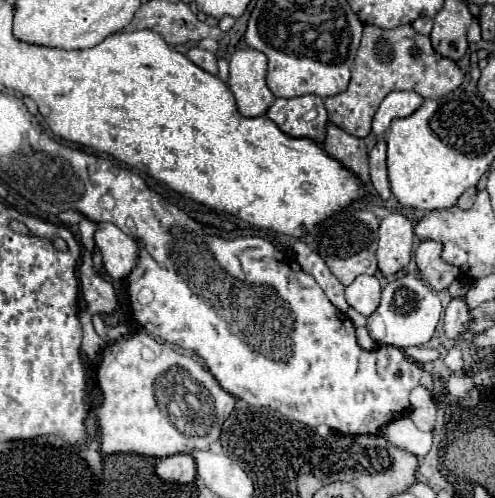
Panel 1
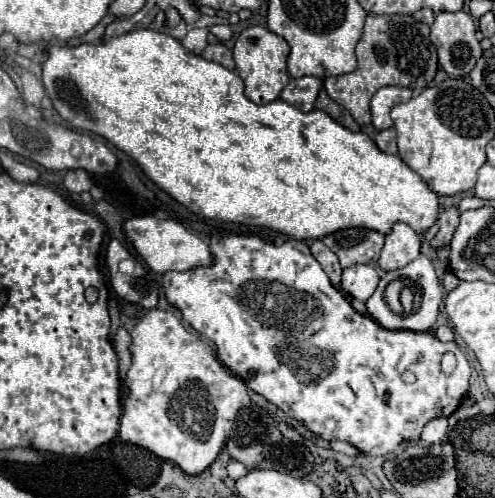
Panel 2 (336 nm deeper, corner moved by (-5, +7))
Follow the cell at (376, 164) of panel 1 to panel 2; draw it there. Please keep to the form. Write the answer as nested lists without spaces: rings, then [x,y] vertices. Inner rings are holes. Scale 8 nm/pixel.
[[[387,128],[381,130],[375,136],[375,144],[381,148],[381,152],[385,154],[397,154],[397,144],[395,144],[395,128]]]

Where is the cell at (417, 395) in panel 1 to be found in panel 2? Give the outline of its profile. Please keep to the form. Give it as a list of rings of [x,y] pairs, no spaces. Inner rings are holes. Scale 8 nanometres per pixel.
[[[439,416],[437,420],[431,420],[429,424],[425,424],[423,432],[421,432],[421,440],[427,442],[427,444],[439,444],[443,442],[445,434],[447,434],[447,418],[445,416]]]

